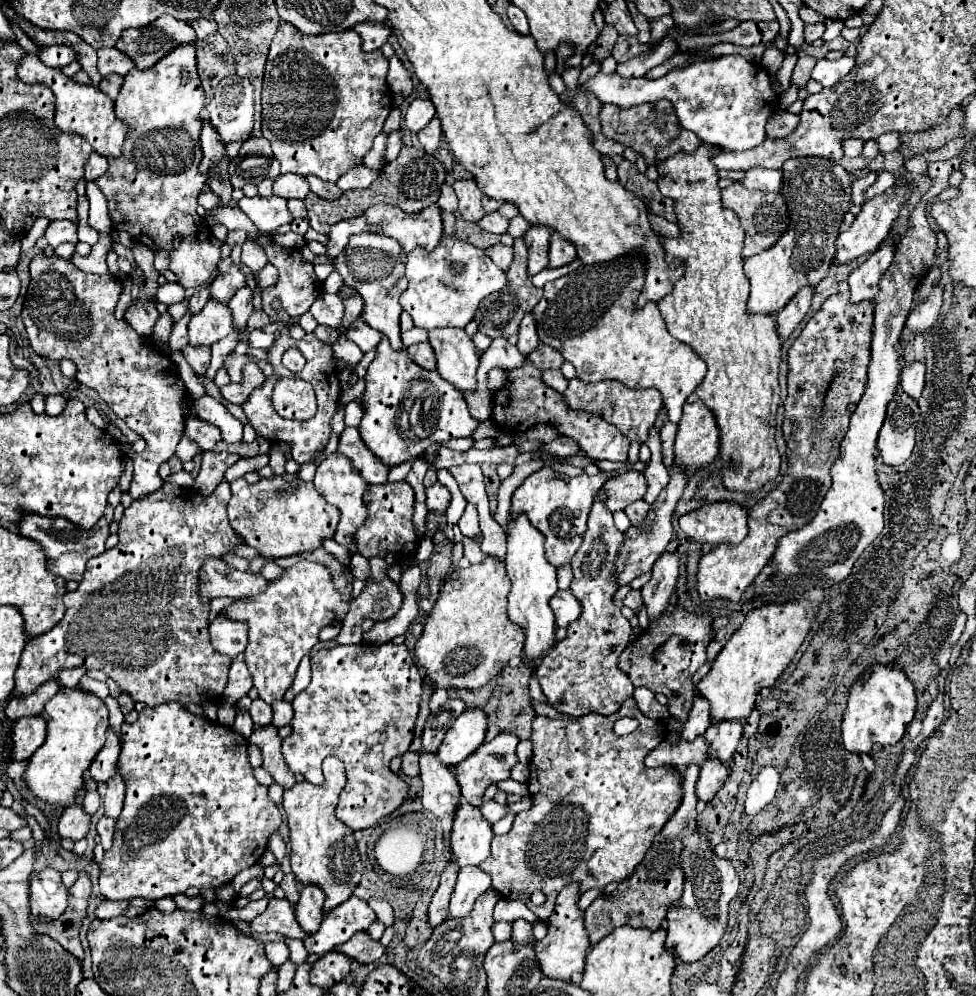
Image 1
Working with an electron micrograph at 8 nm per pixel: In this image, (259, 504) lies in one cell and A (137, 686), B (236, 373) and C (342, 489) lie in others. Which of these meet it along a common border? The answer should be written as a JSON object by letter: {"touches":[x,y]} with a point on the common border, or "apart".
{"A":{"touches":[228,516]},"B":"apart","C":{"touches":[328,503]}}

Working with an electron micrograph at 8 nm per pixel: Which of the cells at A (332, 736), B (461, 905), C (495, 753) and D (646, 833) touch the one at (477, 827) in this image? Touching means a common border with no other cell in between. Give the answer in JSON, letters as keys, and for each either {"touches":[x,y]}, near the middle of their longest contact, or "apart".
{"A":"apart","B":{"touches":[468,865]},"C":{"touches":[470,804]},"D":{"touches":[489,850]}}

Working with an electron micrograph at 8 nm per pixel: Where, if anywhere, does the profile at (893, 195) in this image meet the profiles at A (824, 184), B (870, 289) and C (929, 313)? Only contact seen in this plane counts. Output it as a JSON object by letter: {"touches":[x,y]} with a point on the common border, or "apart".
{"A":{"touches":[835,244]},"B":{"touches":[880,244]},"C":"apart"}

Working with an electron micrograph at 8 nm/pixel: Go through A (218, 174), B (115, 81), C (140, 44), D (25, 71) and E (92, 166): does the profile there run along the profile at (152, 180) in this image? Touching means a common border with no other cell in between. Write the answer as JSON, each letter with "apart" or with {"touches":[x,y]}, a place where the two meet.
{"A":{"touches":[202,157]},"B":{"touches":[119,89]},"C":{"touches":[162,57]},"D":{"touches":[126,132]},"E":{"touches":[104,172]}}

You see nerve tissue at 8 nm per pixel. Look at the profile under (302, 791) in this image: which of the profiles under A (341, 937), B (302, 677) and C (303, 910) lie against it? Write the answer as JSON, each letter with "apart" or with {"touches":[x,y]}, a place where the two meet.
{"A":{"touches":[338,905]},"B":"apart","C":{"touches":[321,892]}}

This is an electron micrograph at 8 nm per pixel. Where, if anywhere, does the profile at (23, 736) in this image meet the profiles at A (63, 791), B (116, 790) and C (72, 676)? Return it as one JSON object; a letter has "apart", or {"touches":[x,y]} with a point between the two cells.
{"A":{"touches":[44,738]},"B":"apart","C":"apart"}

